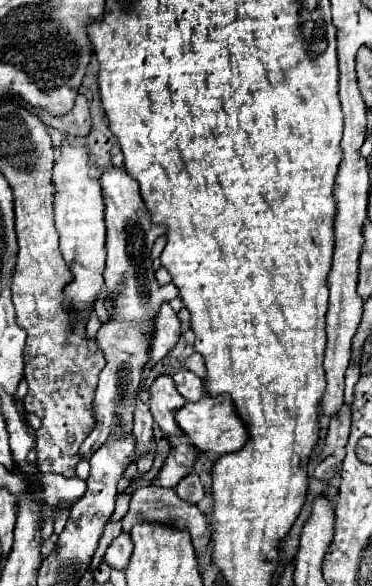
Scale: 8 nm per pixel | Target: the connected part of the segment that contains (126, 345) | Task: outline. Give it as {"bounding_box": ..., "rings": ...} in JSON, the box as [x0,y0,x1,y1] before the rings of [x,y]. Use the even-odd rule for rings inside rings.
{"bounding_box":[79,166,179,460],"rings":[[[109,166],[99,178],[103,200],[105,200],[105,224],[107,224],[107,264],[105,264],[105,286],[115,294],[115,320],[103,324],[97,332],[97,344],[107,364],[99,374],[99,386],[93,400],[95,428],[79,448],[79,456],[89,460],[91,454],[107,440],[111,432],[133,430],[133,404],[135,392],[141,382],[141,370],[147,362],[147,350],[151,336],[151,322],[159,306],[179,296],[173,282],[157,284],[153,270],[145,270],[145,246],[165,232],[151,224],[149,212],[141,200],[139,184],[129,176],[125,166]]]}

